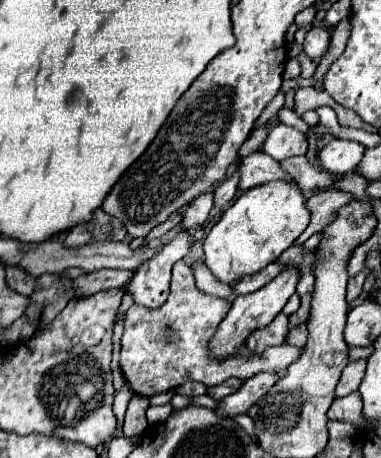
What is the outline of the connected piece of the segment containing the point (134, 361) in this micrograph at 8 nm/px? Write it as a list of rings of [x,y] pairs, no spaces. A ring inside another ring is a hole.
[[[179,260],[173,266],[171,292],[167,302],[157,310],[133,304],[125,314],[125,332],[121,338],[119,364],[135,394],[141,396],[161,394],[167,390],[175,390],[177,386],[189,380],[203,382],[205,386],[215,386],[227,380],[229,376],[243,380],[251,378],[257,372],[273,372],[283,376],[285,370],[293,362],[297,362],[303,348],[297,348],[289,342],[283,342],[281,346],[271,346],[263,354],[253,354],[247,346],[239,346],[233,356],[213,360],[213,356],[209,356],[209,342],[219,322],[227,316],[229,310],[231,310],[229,300],[209,296],[197,290],[191,266]]]

